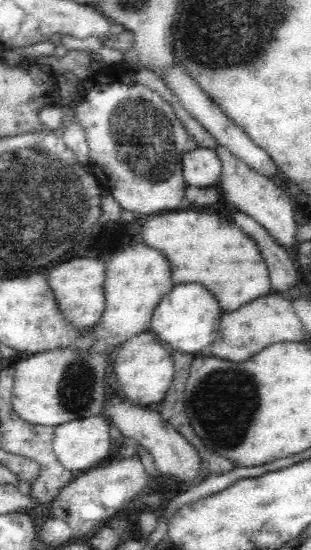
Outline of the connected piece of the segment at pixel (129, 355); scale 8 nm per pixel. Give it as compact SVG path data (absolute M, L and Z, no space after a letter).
M151 331L134 335L120 345L113 359L111 374L125 400L131 400L144 407L151 403L159 404L173 381L174 361L170 352L171 350Z

